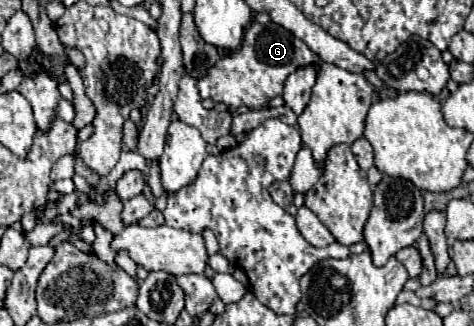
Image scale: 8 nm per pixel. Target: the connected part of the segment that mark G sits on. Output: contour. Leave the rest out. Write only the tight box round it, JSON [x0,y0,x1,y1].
[197,21,319,111]

